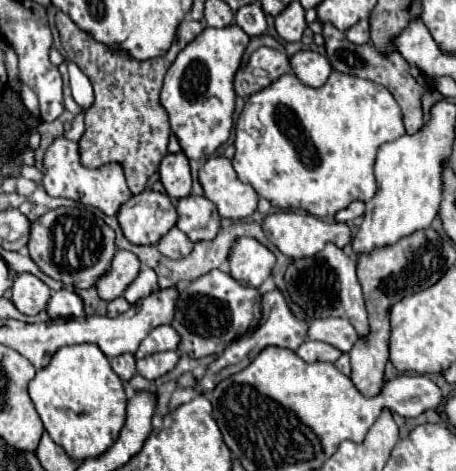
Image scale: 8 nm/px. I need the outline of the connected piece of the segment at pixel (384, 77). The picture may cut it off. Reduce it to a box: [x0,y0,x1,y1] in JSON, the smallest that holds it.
[323,23,429,133]

